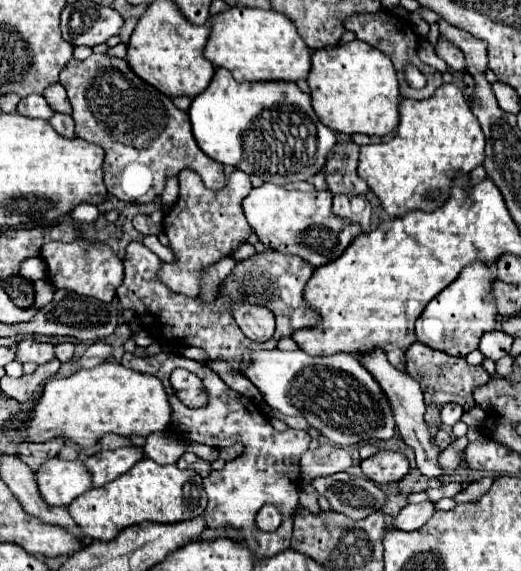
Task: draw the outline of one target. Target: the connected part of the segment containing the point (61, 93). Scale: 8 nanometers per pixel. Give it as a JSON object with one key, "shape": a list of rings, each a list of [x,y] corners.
{"shape":[[[59,82],[47,86],[47,90],[43,92],[43,96],[45,96],[45,100],[49,102],[49,106],[51,106],[55,112],[71,114],[71,104],[69,104],[67,92],[65,92],[65,88],[63,88]]]}

